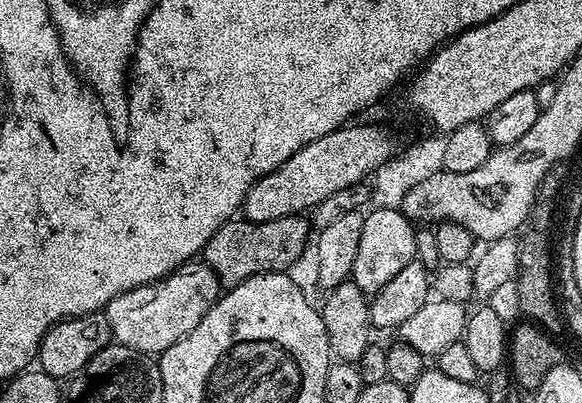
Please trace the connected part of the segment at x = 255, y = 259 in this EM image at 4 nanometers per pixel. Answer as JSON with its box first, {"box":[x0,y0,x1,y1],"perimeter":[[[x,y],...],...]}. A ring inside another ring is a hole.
{"box":[201,215,312,290],"perimeter":[[[303,215],[273,219],[265,223],[232,219],[217,227],[217,231],[213,231],[211,238],[203,245],[201,261],[215,272],[220,286],[229,290],[240,285],[245,279],[262,273],[287,273],[290,265],[298,263],[303,248],[306,245],[308,248],[312,233],[308,218]]]}

